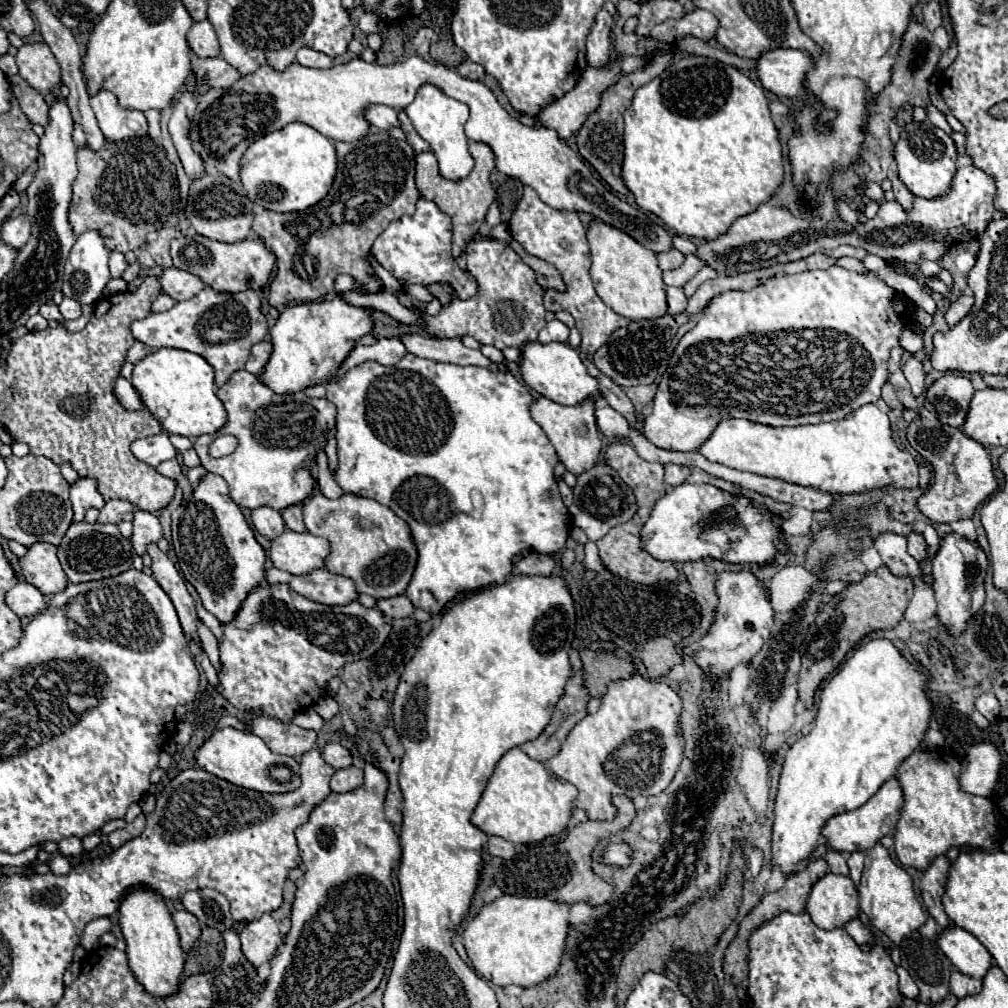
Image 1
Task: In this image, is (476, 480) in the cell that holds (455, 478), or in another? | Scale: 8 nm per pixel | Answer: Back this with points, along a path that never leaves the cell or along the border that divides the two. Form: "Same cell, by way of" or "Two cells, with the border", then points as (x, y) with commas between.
Same cell, by way of (466, 480)

